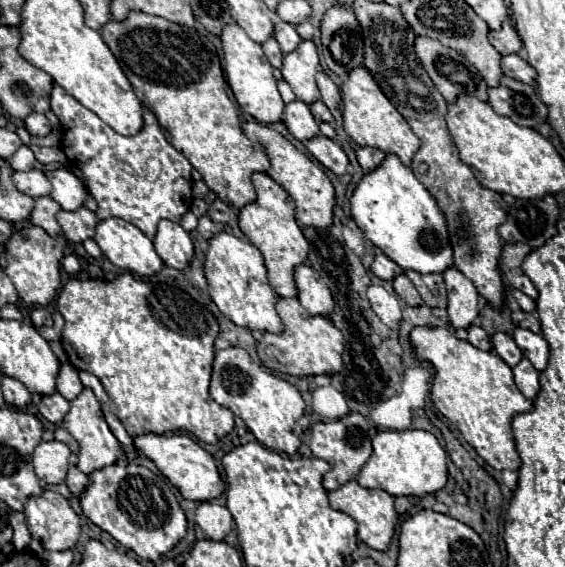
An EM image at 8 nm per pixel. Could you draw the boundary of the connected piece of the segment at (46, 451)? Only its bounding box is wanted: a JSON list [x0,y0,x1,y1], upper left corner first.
[32,440,70,484]

